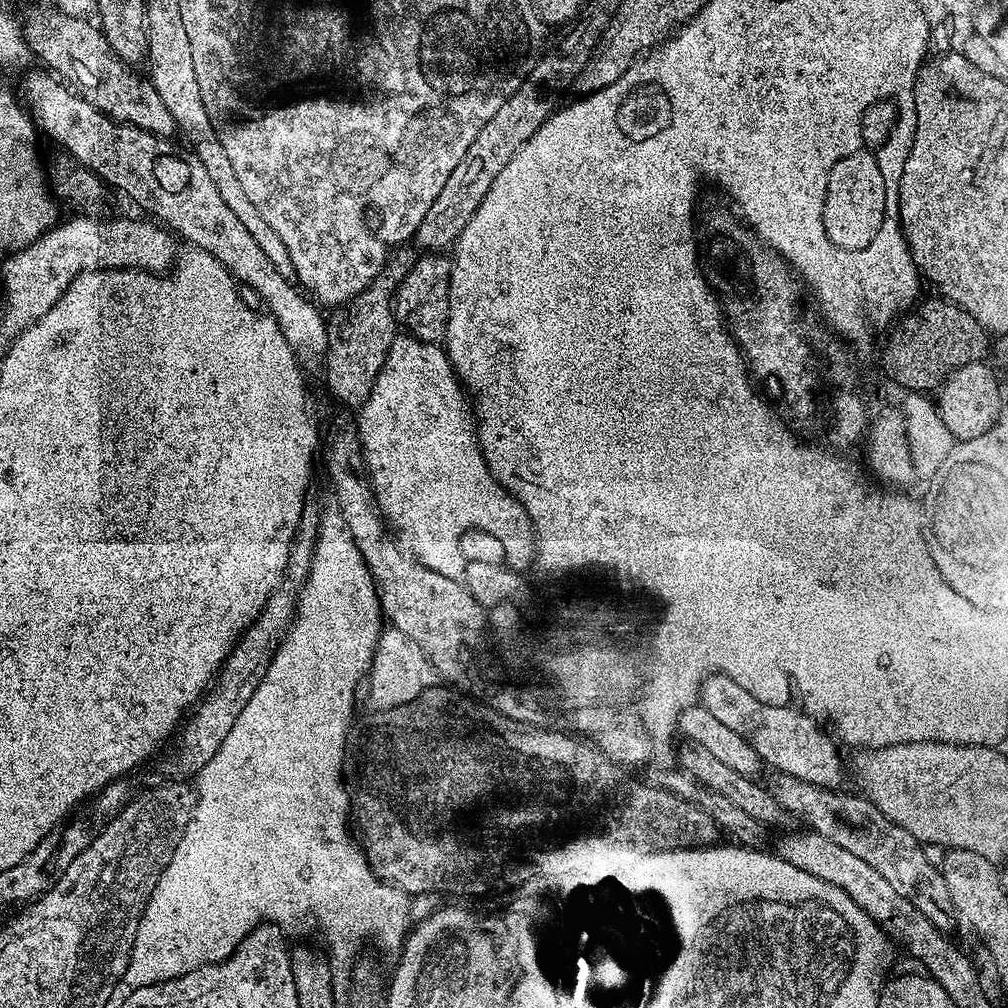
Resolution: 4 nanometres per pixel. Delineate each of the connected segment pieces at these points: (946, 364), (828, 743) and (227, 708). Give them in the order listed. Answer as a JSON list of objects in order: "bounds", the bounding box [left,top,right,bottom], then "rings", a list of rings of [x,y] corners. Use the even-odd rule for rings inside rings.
[{"bounds":[884,296,984,392],"rings":[[[934,296],[919,301],[893,330],[884,346],[884,366],[892,374],[891,379],[916,392],[932,392],[942,384],[948,374],[964,366],[964,360],[976,358],[984,350],[984,336],[976,326],[976,319],[947,297]]]},{"bounds":[763,702,840,789],"rings":[[[772,702],[772,712],[780,712],[780,716],[776,716],[776,720],[768,720],[768,756],[763,763],[811,784],[839,789],[840,752],[835,742],[820,729],[819,722],[784,702]]]},{"bounds":[145,508,318,786],"rings":[[[312,508],[303,509],[304,517],[296,528],[296,537],[291,537],[288,549],[288,562],[282,573],[282,583],[273,587],[268,594],[268,601],[264,603],[255,620],[240,633],[238,642],[233,644],[228,655],[220,661],[210,683],[203,689],[202,697],[195,705],[196,710],[187,720],[182,732],[182,744],[178,745],[175,752],[162,759],[146,776],[145,783],[155,786],[167,780],[172,780],[189,769],[197,773],[202,766],[214,756],[218,746],[225,740],[231,726],[239,719],[242,707],[252,697],[257,682],[264,675],[266,667],[272,659],[281,638],[285,635],[290,621],[295,615],[295,606],[298,602],[298,587],[307,580],[312,564],[314,541],[318,535],[318,519]]]}]

